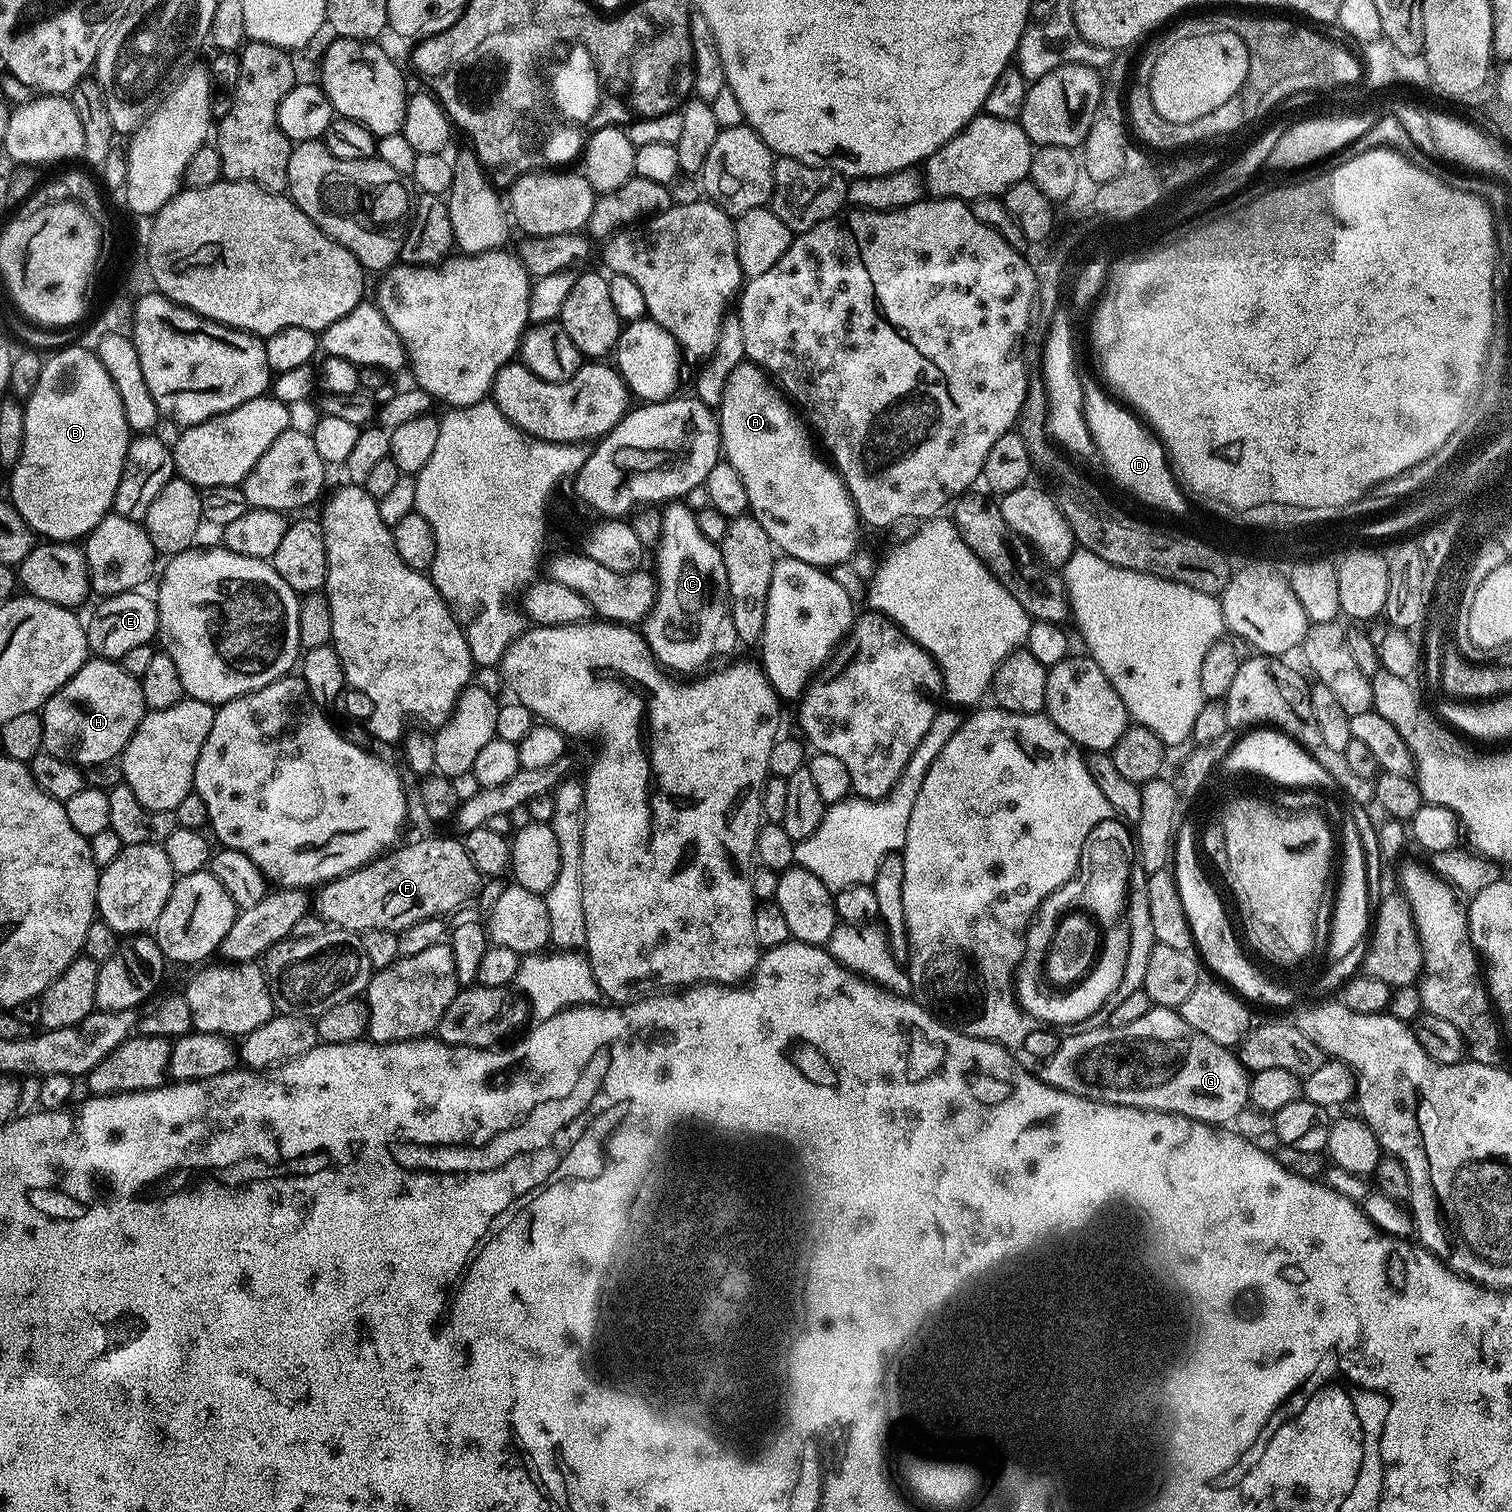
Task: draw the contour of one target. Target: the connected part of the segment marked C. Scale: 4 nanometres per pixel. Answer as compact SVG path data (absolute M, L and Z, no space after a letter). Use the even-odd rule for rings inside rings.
M668 502L663 505L664 513L660 516L660 545L656 548L656 580L654 576L654 584L655 584L655 595L656 595L656 603L652 605L652 610L650 615L647 617L646 625L648 624L648 632L646 631L647 636L647 642L648 645L651 646L653 653L660 654L660 651L664 651L666 655L668 656L680 656L684 655L686 659L688 660L697 660L698 663L704 664L708 660L708 655L712 652L712 647L715 646L716 640L715 636L719 634L720 631L723 630L724 624L726 628L726 621L729 619L730 616L730 597L729 597L729 591L728 591L728 584L727 584L727 574L726 570L723 566L723 558L722 554L720 553L720 546L719 543L710 541L706 538L706 534L702 534L702 530L698 526L698 522L696 521L696 513L695 511L691 511L689 507L684 502Z

